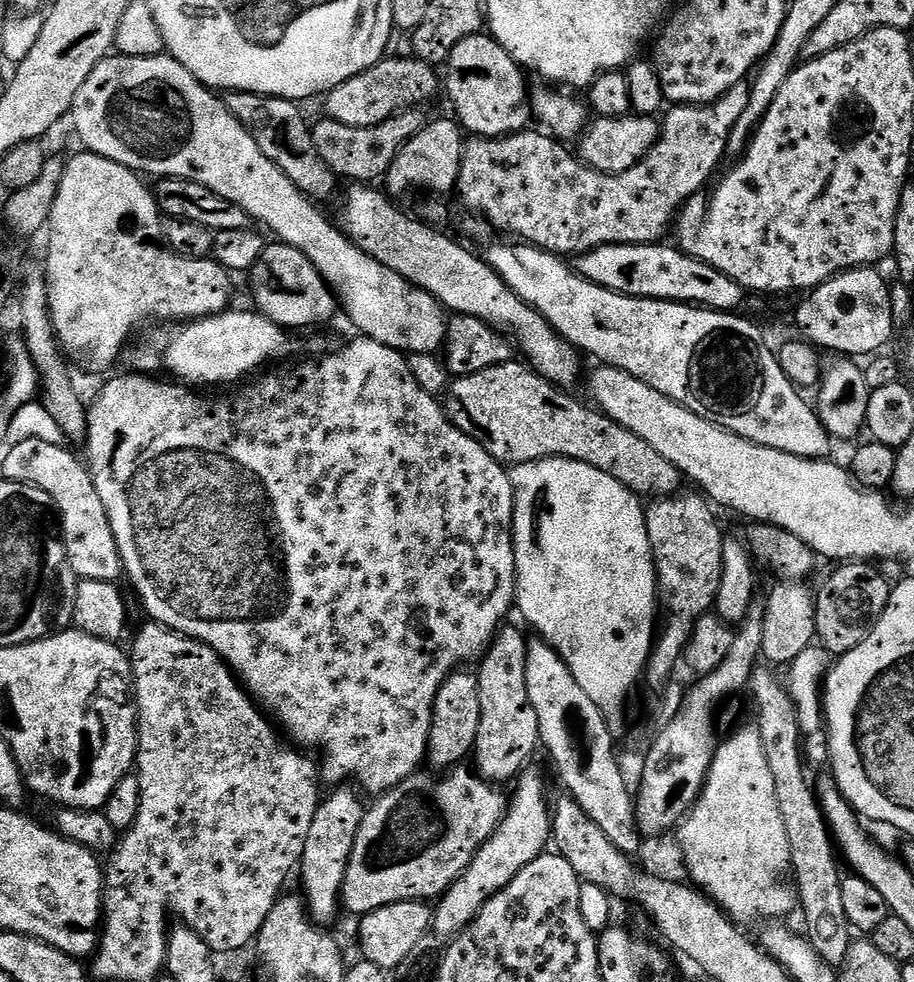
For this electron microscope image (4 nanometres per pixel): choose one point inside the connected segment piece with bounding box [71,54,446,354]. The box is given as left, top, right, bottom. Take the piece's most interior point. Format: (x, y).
(151, 115)

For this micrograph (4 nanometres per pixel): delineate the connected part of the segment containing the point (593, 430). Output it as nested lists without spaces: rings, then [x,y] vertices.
[[[511,359],[469,376],[455,377],[442,400],[452,424],[474,438],[499,464],[511,466],[564,456],[610,474],[641,498],[675,496],[681,491],[682,474],[650,442],[630,434],[626,426],[618,426],[591,403],[575,400],[571,391],[552,384],[527,363],[516,363]]]

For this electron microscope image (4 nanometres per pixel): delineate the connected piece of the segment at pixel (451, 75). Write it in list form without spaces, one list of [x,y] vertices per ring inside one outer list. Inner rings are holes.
[[[481,34],[462,38],[450,54],[446,65],[446,92],[452,103],[455,119],[465,133],[476,138],[496,140],[500,136],[512,136],[525,131],[533,123],[530,100],[530,84],[524,81],[525,69],[516,63],[491,35]]]

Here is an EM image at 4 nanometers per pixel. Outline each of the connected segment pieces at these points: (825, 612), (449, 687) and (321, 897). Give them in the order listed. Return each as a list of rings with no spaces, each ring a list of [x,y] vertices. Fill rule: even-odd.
[[[848,562],[841,565],[816,594],[815,626],[817,639],[826,652],[844,655],[858,646],[872,632],[889,602],[891,583],[868,562]]]
[[[457,670],[451,672],[438,690],[432,707],[432,729],[428,739],[427,763],[433,769],[447,770],[459,765],[464,755],[476,747],[478,726],[482,718],[482,698],[480,697],[480,678],[475,671]]]
[[[336,786],[331,789],[332,792],[323,797],[314,814],[314,822],[310,822],[310,835],[306,837],[306,850],[302,850],[302,858],[298,865],[298,877],[300,876],[300,884],[305,905],[308,914],[314,923],[321,926],[328,926],[328,923],[335,918],[339,912],[342,912],[342,893],[344,891],[344,875],[348,869],[350,862],[350,854],[354,846],[354,838],[358,834],[358,830],[362,826],[362,818],[366,811],[366,804],[360,801],[361,793],[352,786]]]

